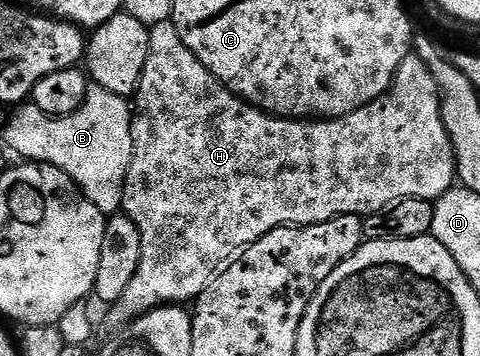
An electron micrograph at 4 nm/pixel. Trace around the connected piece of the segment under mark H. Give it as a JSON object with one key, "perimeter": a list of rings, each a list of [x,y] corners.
{"perimeter":[[[171,21],[167,23],[153,23],[150,27],[150,49],[146,57],[144,72],[140,78],[140,85],[134,96],[134,114],[132,116],[132,140],[134,153],[130,161],[130,169],[126,173],[124,182],[123,214],[130,217],[138,225],[142,233],[142,261],[138,265],[138,273],[130,281],[126,293],[118,302],[111,304],[108,311],[109,332],[124,330],[128,324],[138,317],[150,313],[156,307],[169,305],[184,305],[189,301],[199,299],[200,295],[211,285],[212,280],[220,274],[222,268],[229,261],[236,258],[244,248],[257,243],[266,233],[285,225],[309,227],[312,223],[325,223],[337,219],[339,215],[359,215],[367,217],[386,209],[392,203],[403,199],[427,199],[435,201],[451,191],[457,182],[456,154],[452,148],[452,138],[446,133],[446,125],[442,121],[440,112],[442,100],[440,86],[434,81],[430,69],[414,53],[409,53],[402,61],[398,73],[392,82],[392,88],[382,97],[370,101],[362,109],[344,115],[341,119],[282,119],[279,115],[270,115],[247,103],[228,87],[223,87],[211,73],[186,49],[182,37],[178,37],[178,29]]]}

